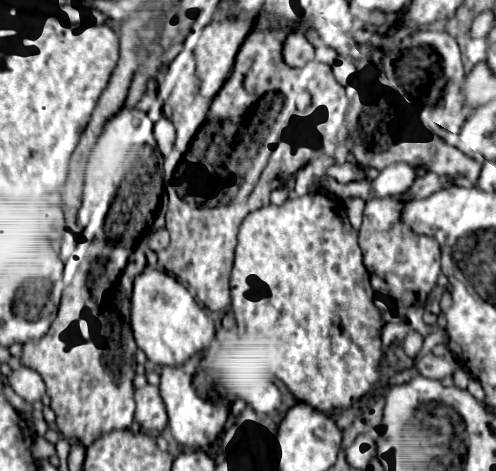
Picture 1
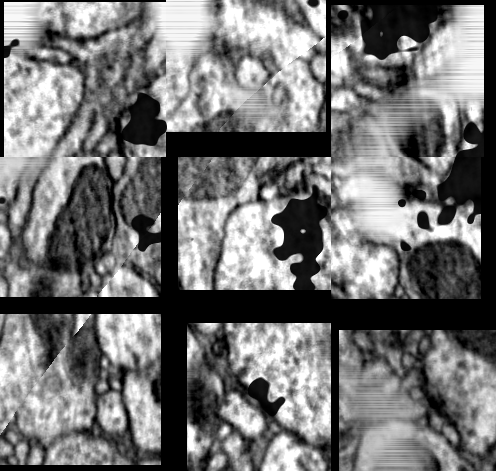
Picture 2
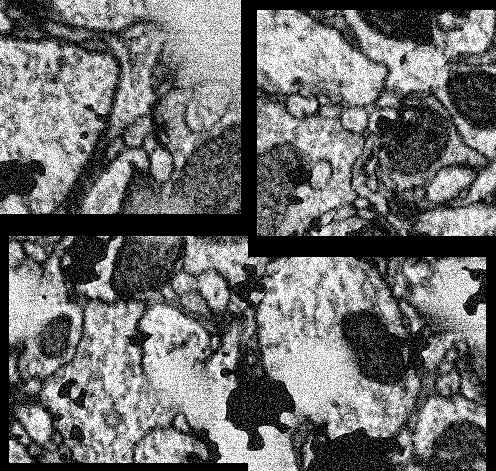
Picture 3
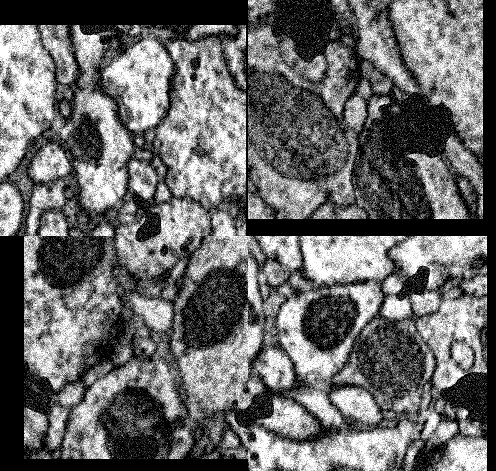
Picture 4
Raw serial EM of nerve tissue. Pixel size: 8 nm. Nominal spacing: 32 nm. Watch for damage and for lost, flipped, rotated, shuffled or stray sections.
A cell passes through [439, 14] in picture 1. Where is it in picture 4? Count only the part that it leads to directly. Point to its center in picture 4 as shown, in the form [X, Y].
[278, 240]

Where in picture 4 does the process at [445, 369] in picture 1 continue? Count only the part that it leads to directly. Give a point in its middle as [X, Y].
[144, 347]

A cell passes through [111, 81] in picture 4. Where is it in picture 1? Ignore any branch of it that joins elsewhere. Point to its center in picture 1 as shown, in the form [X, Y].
[167, 324]

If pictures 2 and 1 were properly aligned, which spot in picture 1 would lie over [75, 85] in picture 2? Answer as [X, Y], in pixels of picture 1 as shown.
[111, 45]

